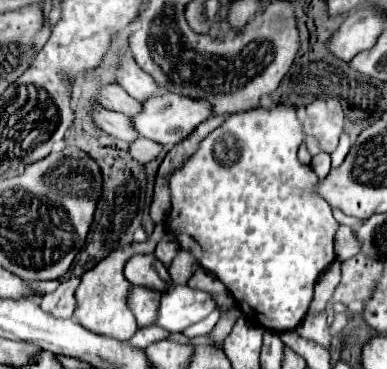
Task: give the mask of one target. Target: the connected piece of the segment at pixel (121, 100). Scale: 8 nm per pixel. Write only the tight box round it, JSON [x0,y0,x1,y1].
[100,84,140,116]

